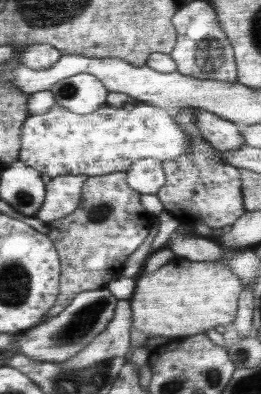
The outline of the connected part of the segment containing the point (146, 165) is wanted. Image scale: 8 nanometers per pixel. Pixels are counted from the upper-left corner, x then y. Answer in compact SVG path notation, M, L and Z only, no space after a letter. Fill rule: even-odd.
M158 158L135 160L126 171L126 184L140 194L156 194L165 182L162 161Z

